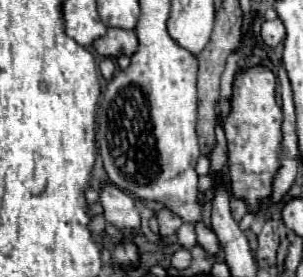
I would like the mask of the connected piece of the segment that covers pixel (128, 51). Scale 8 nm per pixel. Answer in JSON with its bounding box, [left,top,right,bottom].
[93,27,137,57]

